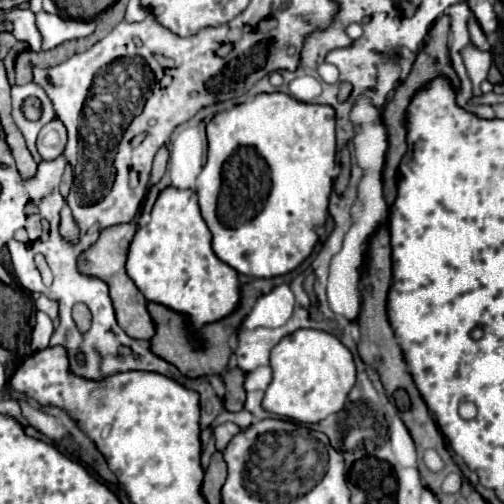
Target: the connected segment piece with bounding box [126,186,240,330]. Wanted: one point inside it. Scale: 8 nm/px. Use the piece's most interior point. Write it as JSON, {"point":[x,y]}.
{"point":[171,260]}

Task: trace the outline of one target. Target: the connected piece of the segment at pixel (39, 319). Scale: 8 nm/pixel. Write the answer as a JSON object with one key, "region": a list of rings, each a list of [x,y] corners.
{"region":[[[36,312],[36,326],[32,330],[32,350],[46,348],[52,332],[54,332],[52,320],[44,312]]]}

